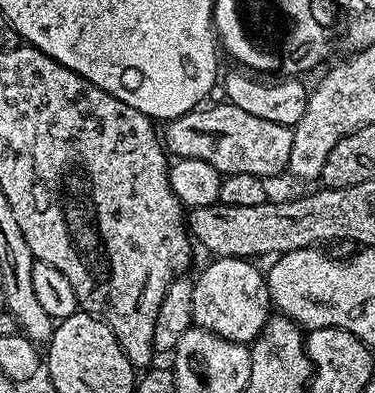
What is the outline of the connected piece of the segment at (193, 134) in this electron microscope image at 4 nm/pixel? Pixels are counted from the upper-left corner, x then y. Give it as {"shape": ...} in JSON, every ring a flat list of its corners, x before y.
{"shape":[[229,103,214,105,211,109,199,107,192,113,185,113,165,126,164,145,175,158,203,160,225,175,243,173,271,179,277,173,286,173,292,147,294,131,289,125,271,123,268,119,259,119,240,111,240,107]]}

